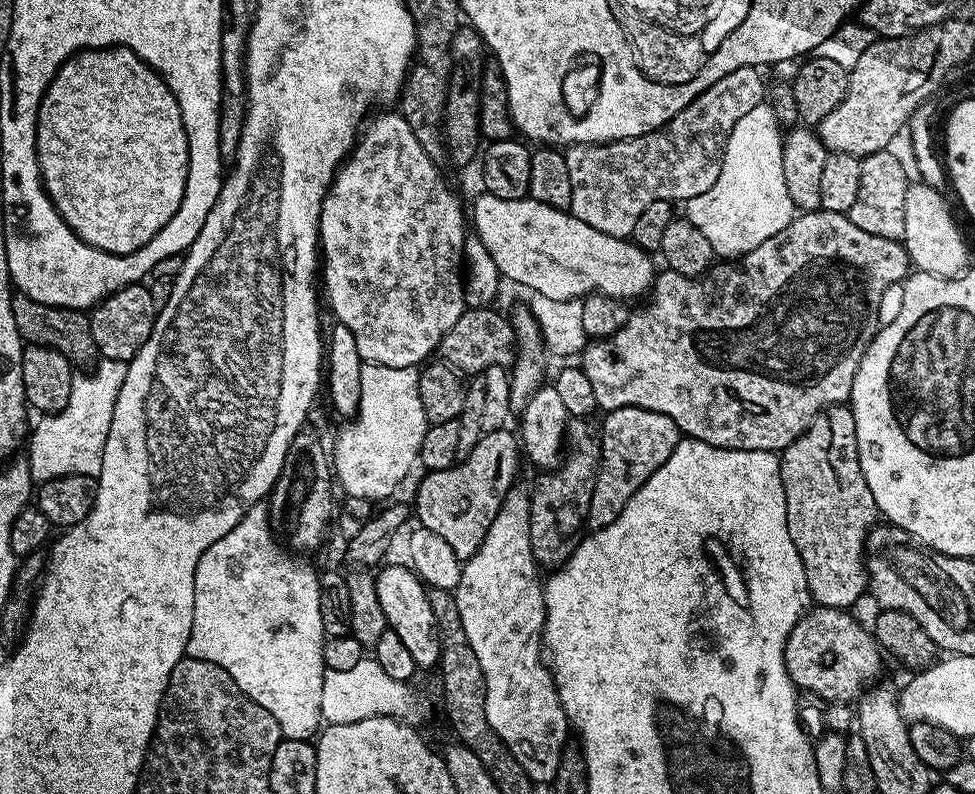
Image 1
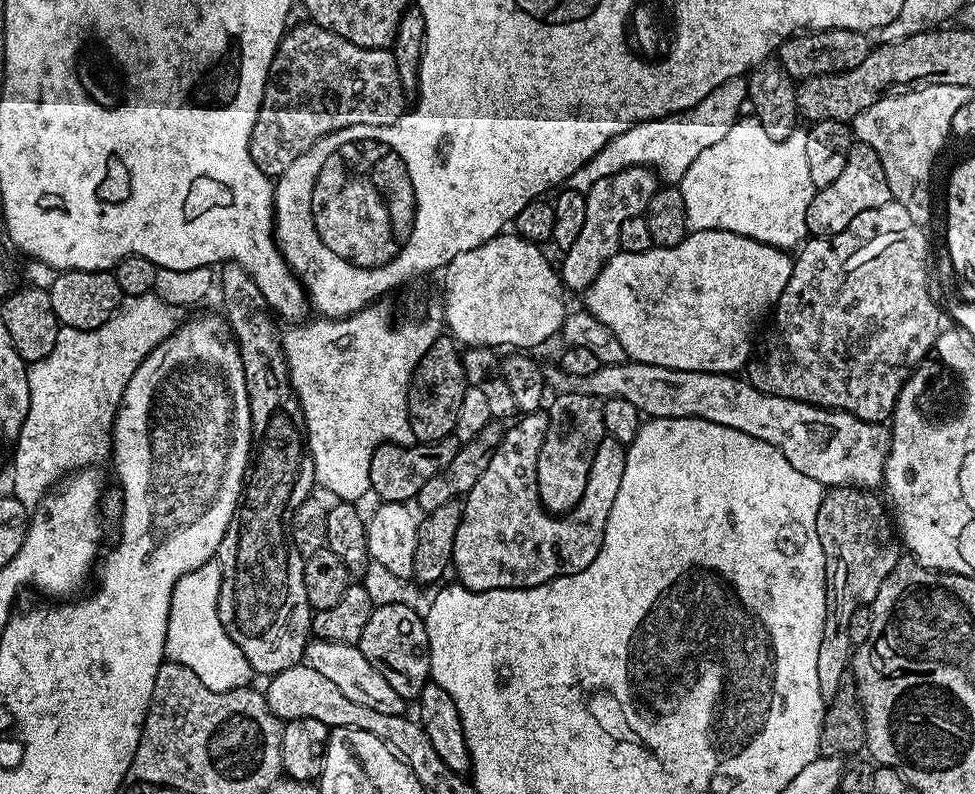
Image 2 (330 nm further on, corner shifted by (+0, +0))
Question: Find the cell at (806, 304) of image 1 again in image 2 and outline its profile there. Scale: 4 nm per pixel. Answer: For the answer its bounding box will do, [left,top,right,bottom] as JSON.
[764,202,942,422]

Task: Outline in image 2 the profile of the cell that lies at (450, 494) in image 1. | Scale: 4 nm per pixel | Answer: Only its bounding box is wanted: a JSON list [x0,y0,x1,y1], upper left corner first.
[451,411,626,592]

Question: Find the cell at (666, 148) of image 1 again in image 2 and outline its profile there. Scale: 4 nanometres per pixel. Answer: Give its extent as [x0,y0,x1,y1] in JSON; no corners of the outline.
[558,168,658,294]

